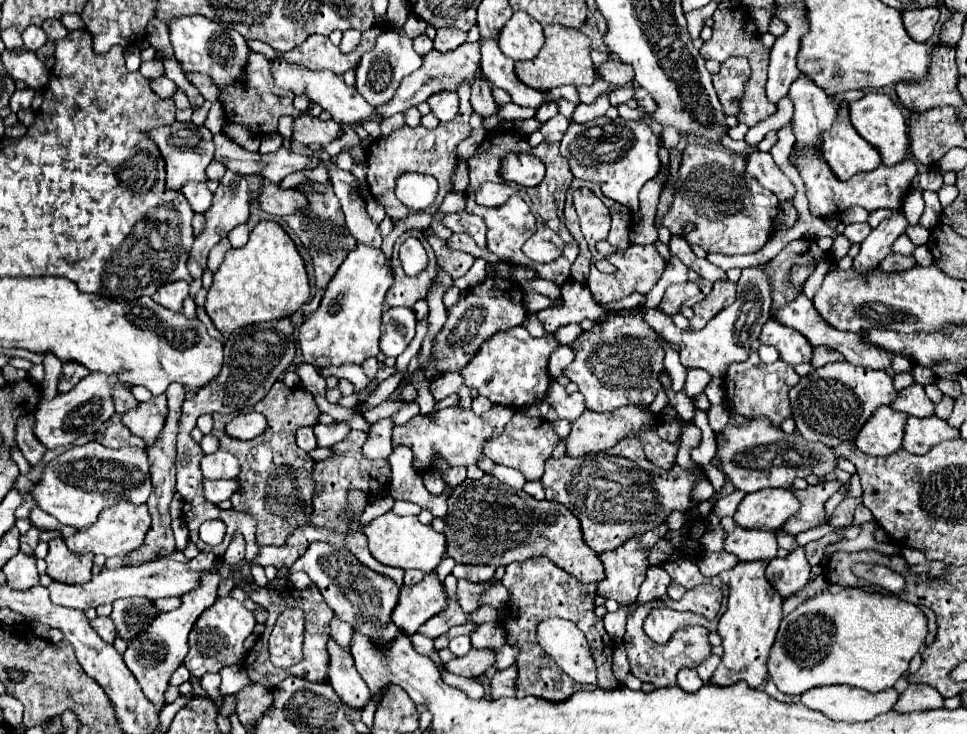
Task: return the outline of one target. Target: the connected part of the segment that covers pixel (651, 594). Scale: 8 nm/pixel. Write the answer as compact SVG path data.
M651 565L647 569L647 579L641 585L641 595L639 595L641 603L649 603L649 601L663 597L667 593L669 583L671 583L671 579L663 571L663 565Z

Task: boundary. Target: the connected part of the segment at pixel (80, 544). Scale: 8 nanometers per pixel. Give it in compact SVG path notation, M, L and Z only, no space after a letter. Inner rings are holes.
M119 501L113 507L105 509L97 523L77 531L73 537L65 539L67 547L73 553L101 553L105 557L113 557L113 555L127 555L129 551L133 551L135 547L139 547L145 539L147 529L151 527L151 513L147 509L147 503L143 505L131 505L131 501Z

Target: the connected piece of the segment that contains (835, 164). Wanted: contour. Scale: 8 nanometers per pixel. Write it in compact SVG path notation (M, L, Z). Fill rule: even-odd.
M841 107L833 127L821 135L823 157L827 159L833 173L843 181L853 177L859 171L871 171L881 165L879 149L875 149L873 145L867 145L867 141L859 137L859 133L849 121L849 115L845 113L847 109Z

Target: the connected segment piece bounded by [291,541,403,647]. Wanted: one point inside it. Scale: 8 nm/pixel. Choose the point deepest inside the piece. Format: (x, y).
(365, 599)

